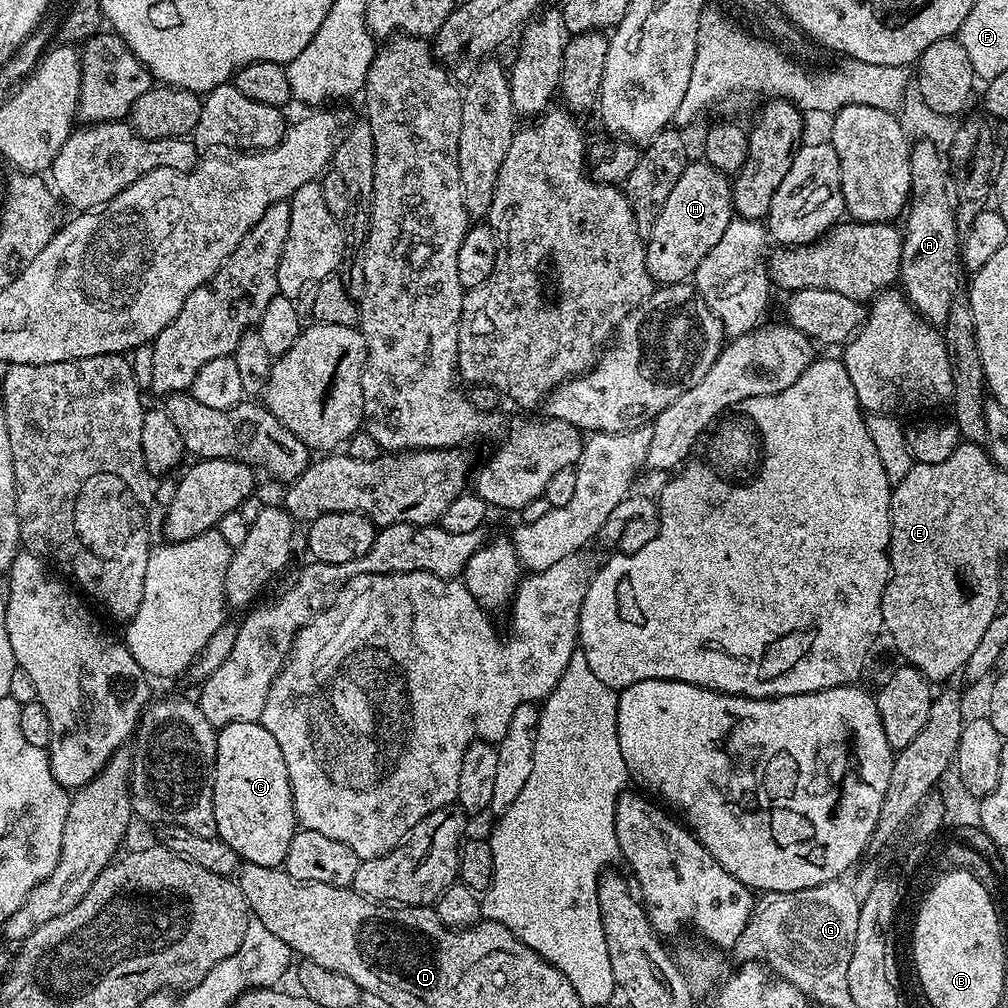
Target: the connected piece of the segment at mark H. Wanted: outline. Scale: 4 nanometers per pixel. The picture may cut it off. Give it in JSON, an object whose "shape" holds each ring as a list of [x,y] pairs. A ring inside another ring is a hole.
{"shape":[[[689,162],[686,170],[682,170],[682,178],[670,190],[670,198],[666,198],[654,230],[646,237],[646,270],[660,286],[691,281],[702,258],[718,246],[722,234],[726,234],[726,226],[734,219],[729,177],[706,162],[699,163]]]}

